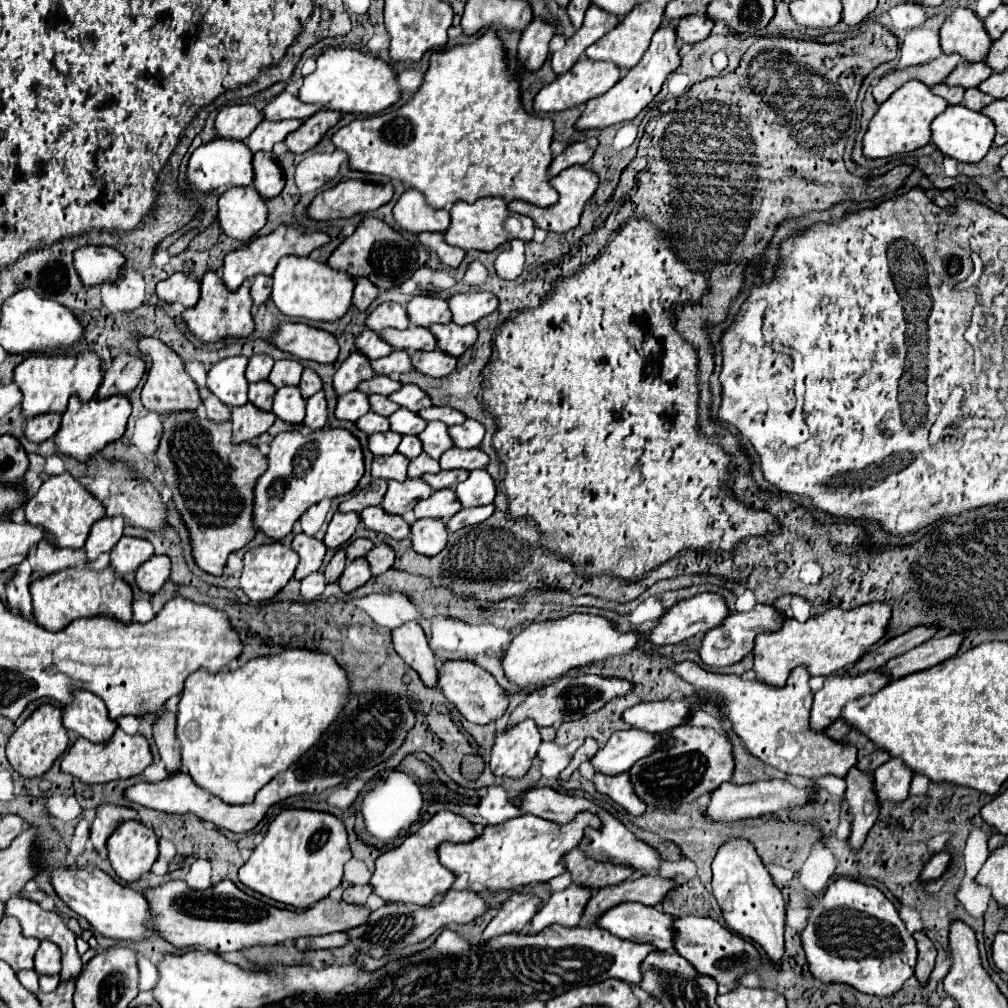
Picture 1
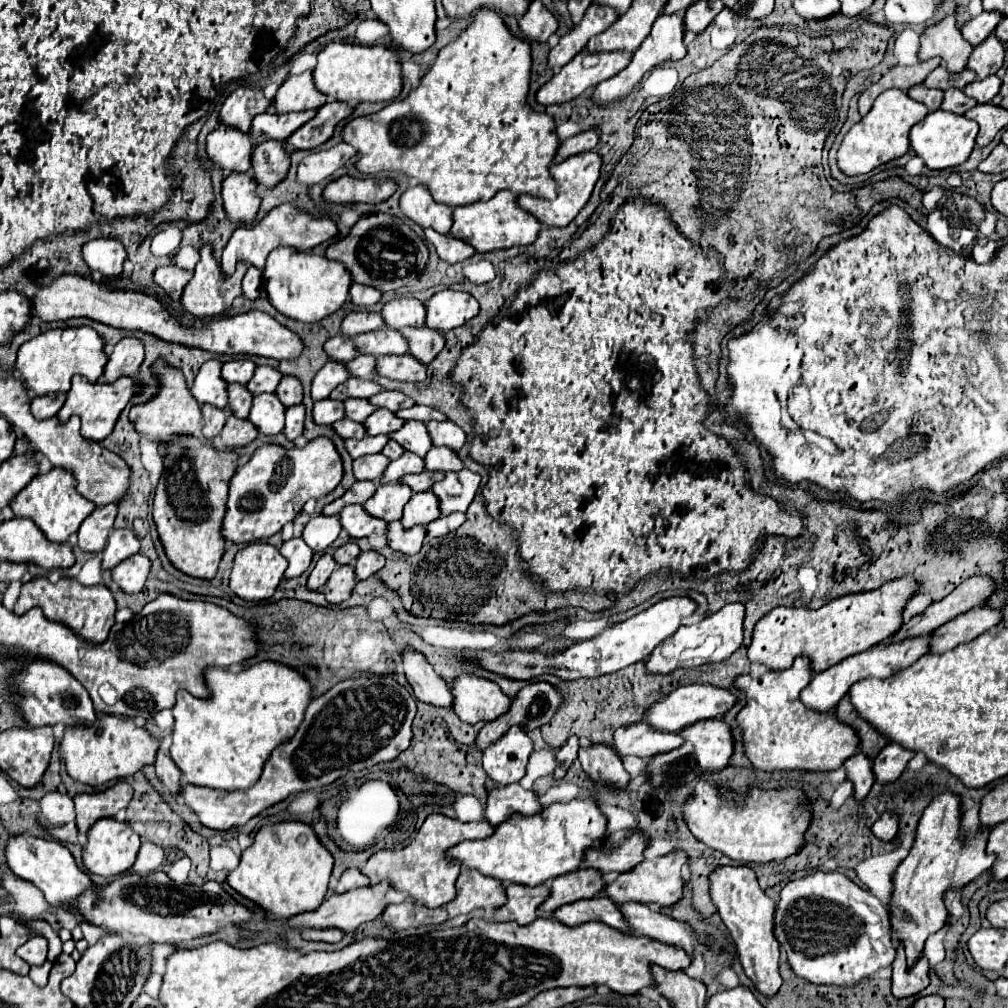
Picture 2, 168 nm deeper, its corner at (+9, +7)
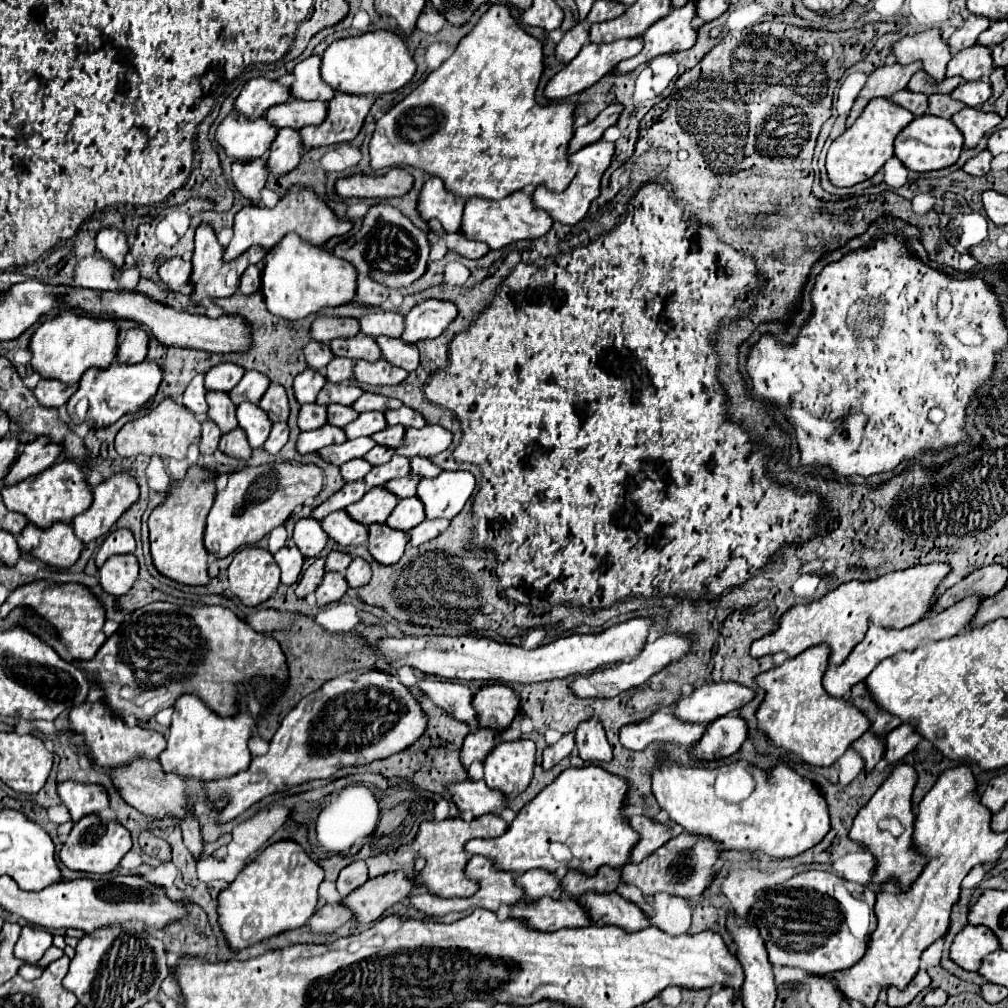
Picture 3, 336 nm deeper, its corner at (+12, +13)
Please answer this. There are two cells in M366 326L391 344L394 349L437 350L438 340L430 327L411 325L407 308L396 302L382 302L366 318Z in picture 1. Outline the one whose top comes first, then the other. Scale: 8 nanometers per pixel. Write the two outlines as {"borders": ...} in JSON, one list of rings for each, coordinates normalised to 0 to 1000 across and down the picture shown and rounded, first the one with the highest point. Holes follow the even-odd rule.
{"borders":[[[[379,300],[363,315],[363,323],[373,330],[379,330],[384,325],[401,327],[408,322],[404,306],[393,300]]],[[[407,322],[401,327],[384,325],[379,327],[378,333],[391,346],[401,346],[401,348],[435,346],[435,337],[427,328],[427,324]]]]}

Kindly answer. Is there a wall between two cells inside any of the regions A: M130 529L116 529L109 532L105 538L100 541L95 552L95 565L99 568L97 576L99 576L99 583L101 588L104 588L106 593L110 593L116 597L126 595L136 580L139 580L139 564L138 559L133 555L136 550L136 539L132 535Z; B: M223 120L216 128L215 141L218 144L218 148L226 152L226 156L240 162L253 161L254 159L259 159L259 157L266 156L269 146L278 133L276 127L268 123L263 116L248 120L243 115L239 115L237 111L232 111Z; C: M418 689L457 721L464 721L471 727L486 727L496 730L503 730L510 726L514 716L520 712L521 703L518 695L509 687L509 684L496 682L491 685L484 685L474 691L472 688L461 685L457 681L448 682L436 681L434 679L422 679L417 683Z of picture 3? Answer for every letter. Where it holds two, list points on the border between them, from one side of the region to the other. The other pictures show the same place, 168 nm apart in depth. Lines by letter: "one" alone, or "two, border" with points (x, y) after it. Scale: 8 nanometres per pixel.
A: two, border (132, 554), (120, 553), (110, 556), (101, 565), (101, 568)
B: one
C: two, border (474, 691), (471, 698), (471, 706), (475, 710), (476, 716), (474, 721), (476, 724)

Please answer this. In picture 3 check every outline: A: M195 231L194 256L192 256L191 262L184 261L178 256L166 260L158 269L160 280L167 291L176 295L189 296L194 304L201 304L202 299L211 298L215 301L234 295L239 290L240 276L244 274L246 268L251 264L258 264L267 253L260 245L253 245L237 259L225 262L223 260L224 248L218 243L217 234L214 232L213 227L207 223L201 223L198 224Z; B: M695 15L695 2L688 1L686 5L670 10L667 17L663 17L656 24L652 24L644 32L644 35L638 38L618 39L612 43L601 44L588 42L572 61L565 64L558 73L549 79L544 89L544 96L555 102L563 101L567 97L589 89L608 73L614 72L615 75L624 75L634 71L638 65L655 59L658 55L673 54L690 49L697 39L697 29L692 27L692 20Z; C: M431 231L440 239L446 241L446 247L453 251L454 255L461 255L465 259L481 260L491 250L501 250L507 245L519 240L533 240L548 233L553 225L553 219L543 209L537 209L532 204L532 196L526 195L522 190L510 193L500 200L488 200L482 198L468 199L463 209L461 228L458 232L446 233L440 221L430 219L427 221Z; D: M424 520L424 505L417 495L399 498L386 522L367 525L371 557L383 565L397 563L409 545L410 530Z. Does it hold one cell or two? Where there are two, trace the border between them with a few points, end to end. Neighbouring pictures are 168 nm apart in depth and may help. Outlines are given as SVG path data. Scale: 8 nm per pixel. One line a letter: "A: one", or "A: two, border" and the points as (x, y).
A: two, border (191, 261), (189, 282), (192, 291), (189, 296)
B: two, border (641, 36), (641, 49), (634, 56), (622, 60), (613, 71)
C: two, border (460, 230), (468, 238), (480, 241), (491, 249)
D: two, border (384, 522), (393, 528), (400, 528), (408, 532)

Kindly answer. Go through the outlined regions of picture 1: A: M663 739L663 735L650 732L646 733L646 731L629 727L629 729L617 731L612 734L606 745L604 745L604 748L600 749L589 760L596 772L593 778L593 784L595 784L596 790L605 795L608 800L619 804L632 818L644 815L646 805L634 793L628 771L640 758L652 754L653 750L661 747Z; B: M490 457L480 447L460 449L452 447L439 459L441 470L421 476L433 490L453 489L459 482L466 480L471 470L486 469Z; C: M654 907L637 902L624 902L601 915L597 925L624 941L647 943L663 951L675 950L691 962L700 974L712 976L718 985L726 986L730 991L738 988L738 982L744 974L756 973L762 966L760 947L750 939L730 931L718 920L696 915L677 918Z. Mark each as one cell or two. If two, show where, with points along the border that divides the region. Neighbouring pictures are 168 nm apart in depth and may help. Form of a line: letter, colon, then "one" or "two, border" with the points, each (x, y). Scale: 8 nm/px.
A: two, border (627, 771), (613, 775), (599, 771), (596, 772)
B: two, border (441, 470), (462, 468), (469, 471)
C: two, border (677, 918), (674, 921), (676, 930), (674, 949)

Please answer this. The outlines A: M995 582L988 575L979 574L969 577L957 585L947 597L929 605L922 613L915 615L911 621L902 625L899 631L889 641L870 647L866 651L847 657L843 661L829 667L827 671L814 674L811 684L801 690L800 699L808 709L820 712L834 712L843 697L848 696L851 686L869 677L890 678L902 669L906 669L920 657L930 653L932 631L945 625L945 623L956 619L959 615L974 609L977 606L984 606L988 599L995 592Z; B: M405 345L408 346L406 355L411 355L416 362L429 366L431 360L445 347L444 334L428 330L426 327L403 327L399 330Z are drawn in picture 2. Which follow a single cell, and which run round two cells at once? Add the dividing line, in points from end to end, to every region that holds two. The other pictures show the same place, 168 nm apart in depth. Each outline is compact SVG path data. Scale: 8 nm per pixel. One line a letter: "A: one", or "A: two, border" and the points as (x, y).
A: two, border (930, 634), (923, 633), (902, 640), (889, 641)
B: one

